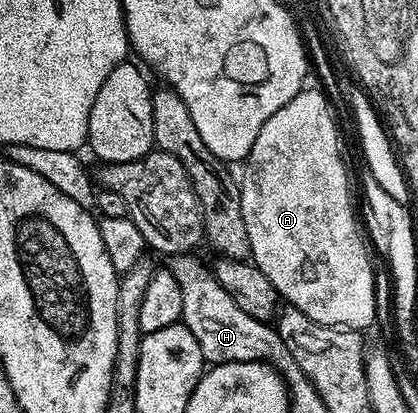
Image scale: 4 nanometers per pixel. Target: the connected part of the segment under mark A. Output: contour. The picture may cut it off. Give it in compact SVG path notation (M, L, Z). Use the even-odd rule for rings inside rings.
M305 88L299 90L290 100L290 104L282 104L266 124L262 124L262 132L258 132L258 140L254 140L254 148L249 152L246 165L243 167L244 178L240 182L240 207L242 208L242 220L246 224L246 236L250 240L250 258L256 263L256 267L274 284L281 299L287 305L298 308L310 320L314 320L323 326L343 326L350 330L367 331L366 328L376 318L376 278L372 275L372 262L368 259L368 250L364 247L366 238L360 235L356 227L356 214L352 211L352 198L348 195L348 170L344 167L344 158L340 155L340 130L336 127L336 114L332 111L329 95L323 89L311 90Z

